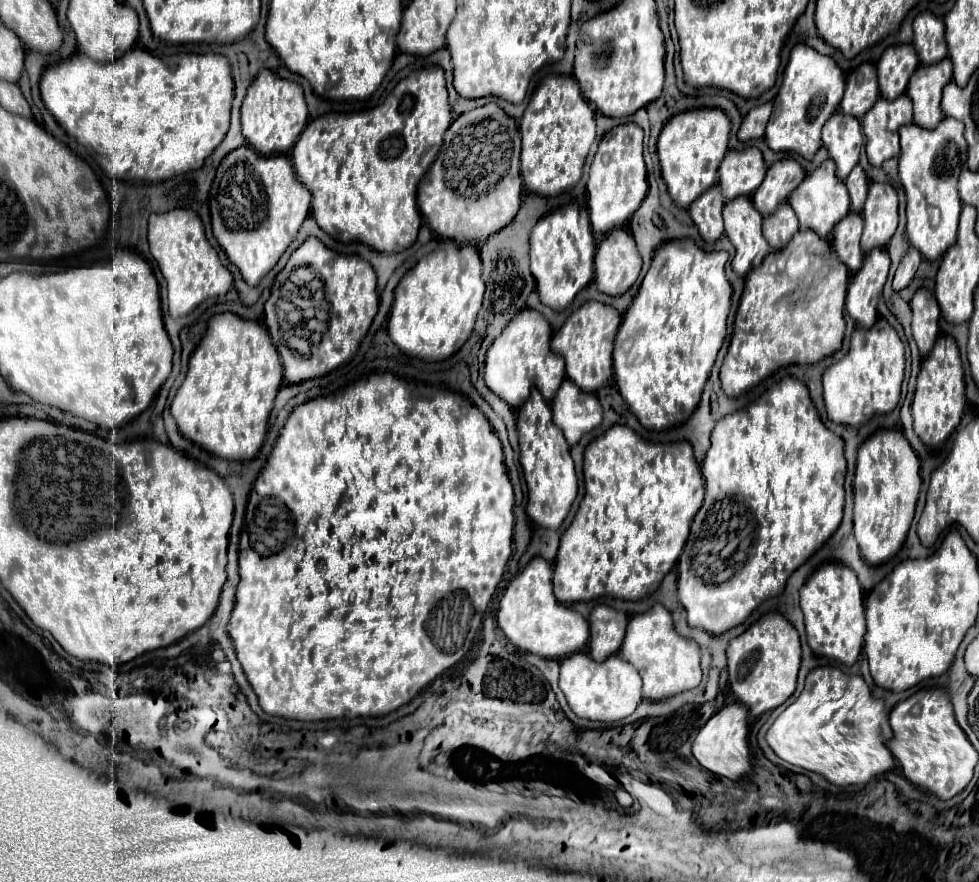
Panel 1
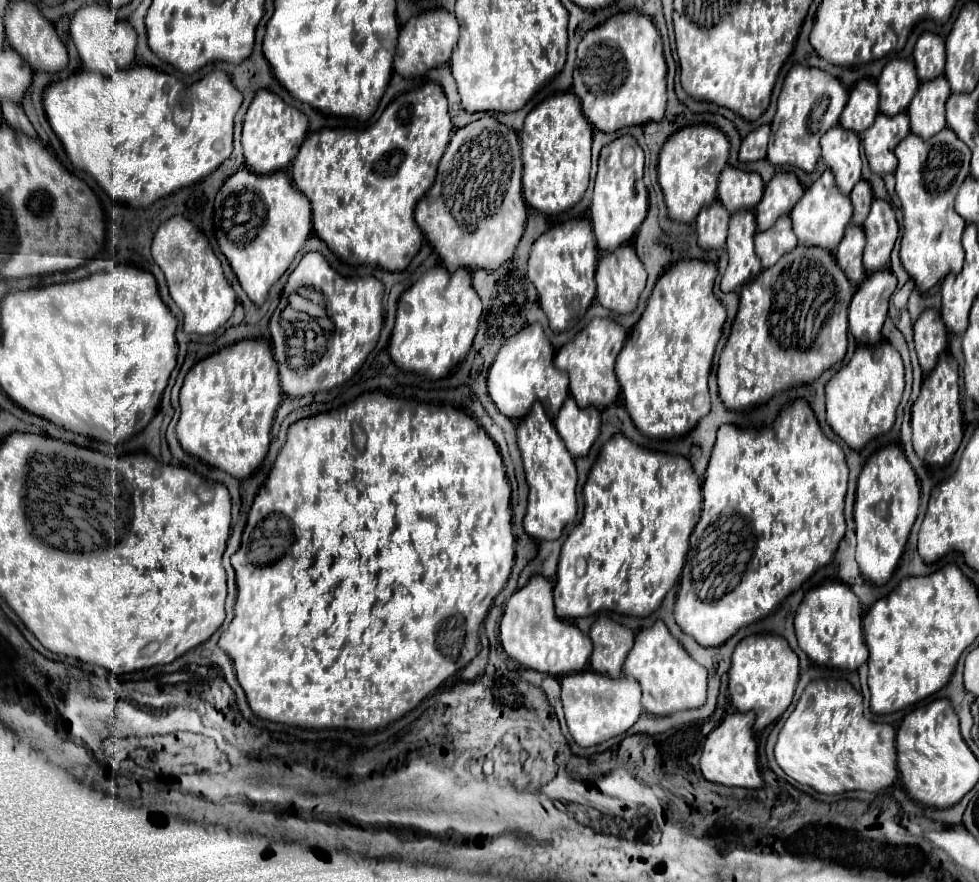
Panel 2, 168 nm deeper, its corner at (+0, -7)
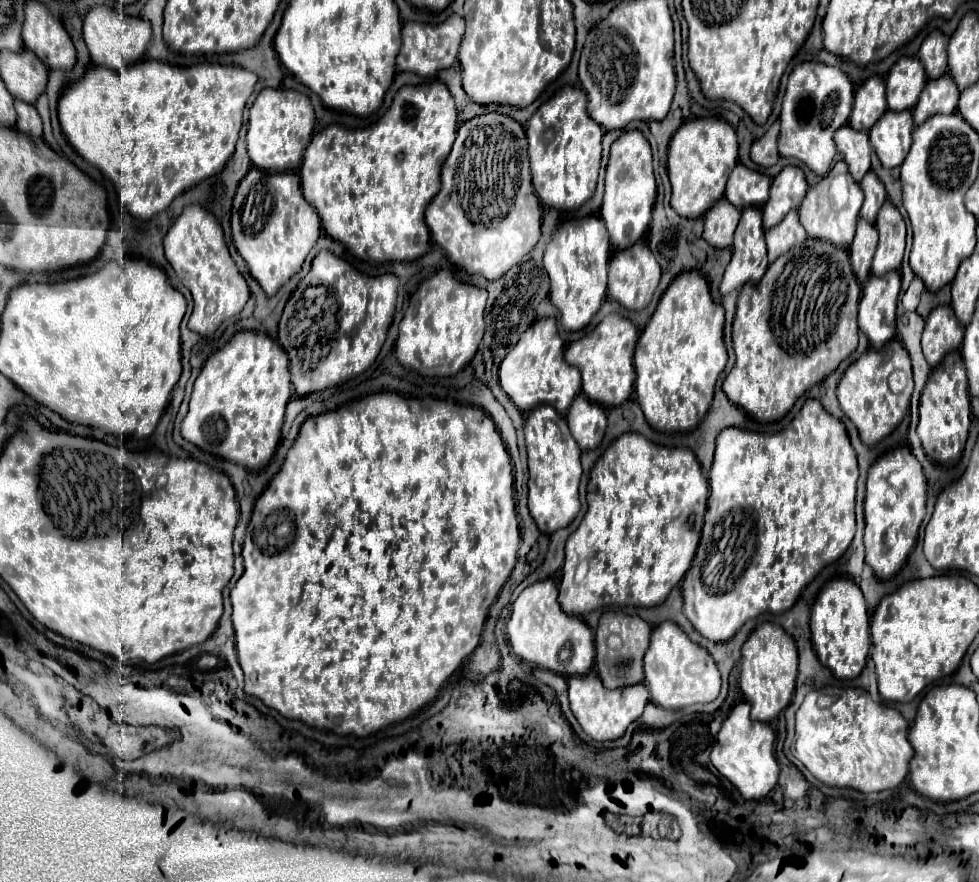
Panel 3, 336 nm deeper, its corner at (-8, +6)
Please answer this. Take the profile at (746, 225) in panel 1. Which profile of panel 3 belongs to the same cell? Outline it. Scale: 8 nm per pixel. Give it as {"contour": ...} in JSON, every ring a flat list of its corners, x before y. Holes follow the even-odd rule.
{"contour":[[745,208,741,212,741,220,735,230,735,242,731,252,733,252,731,262,719,284,721,296,739,290,747,282,759,284,761,276,769,266,759,208]]}

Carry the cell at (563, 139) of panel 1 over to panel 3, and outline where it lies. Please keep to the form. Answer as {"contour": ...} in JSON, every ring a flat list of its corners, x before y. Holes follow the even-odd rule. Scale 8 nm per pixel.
{"contour":[[565,86,549,102,545,102,525,126,533,188,543,206,555,210,577,210,595,192,601,164,601,138,605,132,587,116,585,106,585,92]]}

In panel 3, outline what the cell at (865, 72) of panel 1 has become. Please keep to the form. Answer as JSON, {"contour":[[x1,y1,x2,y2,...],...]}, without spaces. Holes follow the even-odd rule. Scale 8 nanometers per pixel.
{"contour":[[871,76,855,92,855,104,849,126,857,130,871,130,873,124,885,114,885,110,887,110,885,82,879,76]]}

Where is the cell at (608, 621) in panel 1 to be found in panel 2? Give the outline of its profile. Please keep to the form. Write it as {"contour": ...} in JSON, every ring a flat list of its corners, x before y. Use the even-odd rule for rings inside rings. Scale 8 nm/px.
{"contour":[[599,617,591,625,589,637,593,641,591,669,597,673,619,677,623,669,623,661,633,647,635,633,629,627,609,617]]}

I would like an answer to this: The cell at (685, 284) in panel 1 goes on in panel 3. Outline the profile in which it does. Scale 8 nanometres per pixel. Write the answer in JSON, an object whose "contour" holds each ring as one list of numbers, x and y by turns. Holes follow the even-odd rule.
{"contour":[[685,272,677,276,671,286,661,296,655,314,651,316,649,324,639,336,637,350,635,350,635,392,641,404,641,410,651,428,659,432,691,432,695,426,705,418,711,400,713,388,727,364,727,348,723,342,723,306,715,304,709,294,709,284,699,272]]}

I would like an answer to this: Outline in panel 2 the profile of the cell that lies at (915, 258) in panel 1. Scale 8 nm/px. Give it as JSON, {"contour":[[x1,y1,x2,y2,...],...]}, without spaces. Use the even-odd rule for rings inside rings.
{"contour":[[909,279,909,281,907,281,907,283,893,295,893,303,895,303,897,309,901,309,901,307,907,305,907,299,909,299,909,295,911,295,913,289,915,289,915,281]]}

